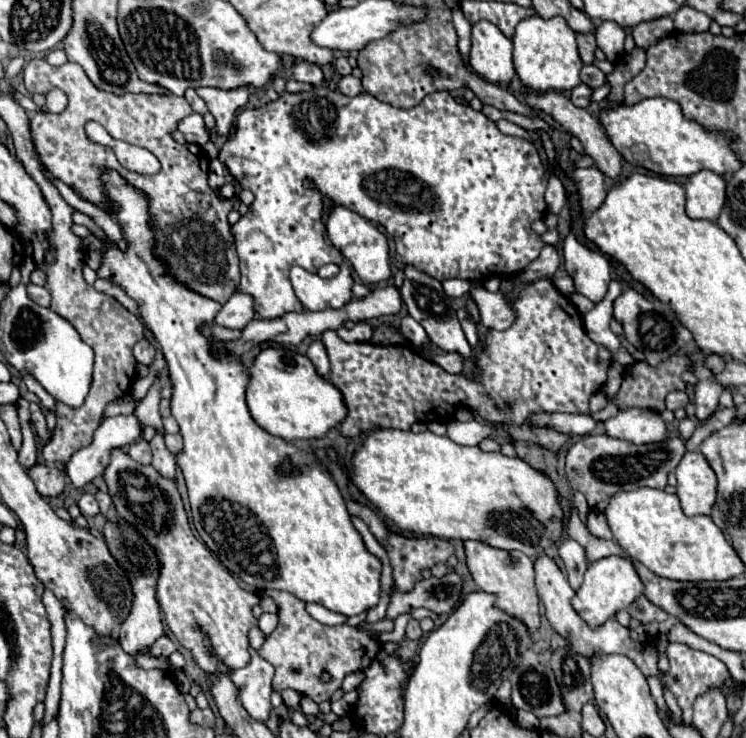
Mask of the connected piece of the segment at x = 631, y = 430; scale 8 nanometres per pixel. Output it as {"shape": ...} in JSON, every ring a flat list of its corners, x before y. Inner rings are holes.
{"shape":[[629,408,619,410,617,416,605,420,605,434,633,444,651,444,665,440,667,428,655,410]]}

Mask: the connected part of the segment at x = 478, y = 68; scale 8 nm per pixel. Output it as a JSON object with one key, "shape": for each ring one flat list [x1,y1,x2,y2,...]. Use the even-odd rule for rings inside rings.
{"shape":[[485,20,473,24,469,56,471,56,471,68,481,78,493,84,509,82,515,76,511,50,513,50,511,40,505,38,495,24]]}

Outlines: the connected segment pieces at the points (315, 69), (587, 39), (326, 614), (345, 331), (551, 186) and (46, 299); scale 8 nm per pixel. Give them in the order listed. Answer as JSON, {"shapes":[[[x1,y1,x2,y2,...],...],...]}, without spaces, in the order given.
{"shapes":[[[299,60,295,66,293,66,293,78,297,82,309,82,309,84,315,84,319,86,323,82,323,72,317,64,311,64,311,62,303,62]],[[577,34,577,50,579,50,579,56,585,64,591,64,595,60,595,36,593,34]],[[307,604,307,612,315,620,319,620,321,624,327,624,327,626,337,626,337,624,343,624,347,620,343,614,335,614,335,612,323,608,321,604]],[[357,322,351,330,349,328,339,328,337,332,347,342,367,342,367,340,371,340,373,330,371,330,371,326,367,322]],[[551,176,547,180,547,192,545,192,545,204,549,214,559,214,565,206,565,190,557,176]],[[29,284,29,286,27,286,27,294,29,294,29,298,31,298,33,302,37,302,37,304,41,304,41,306,49,306,49,302,51,302,51,294,49,294,47,288,43,288,43,286]]]}

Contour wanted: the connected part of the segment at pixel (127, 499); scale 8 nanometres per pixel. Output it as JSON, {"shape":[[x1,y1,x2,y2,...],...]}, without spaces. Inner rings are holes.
{"shape":[[113,450,103,478,119,516,131,522,157,550,161,562,157,598,179,644,191,652,205,674,215,674,219,662,229,672,247,666,251,660,247,632,257,626,251,606,259,604,259,596,245,592,221,560,193,536,175,482,163,478,153,466,131,460,123,450],[205,636,209,636,213,654,205,646]]}

